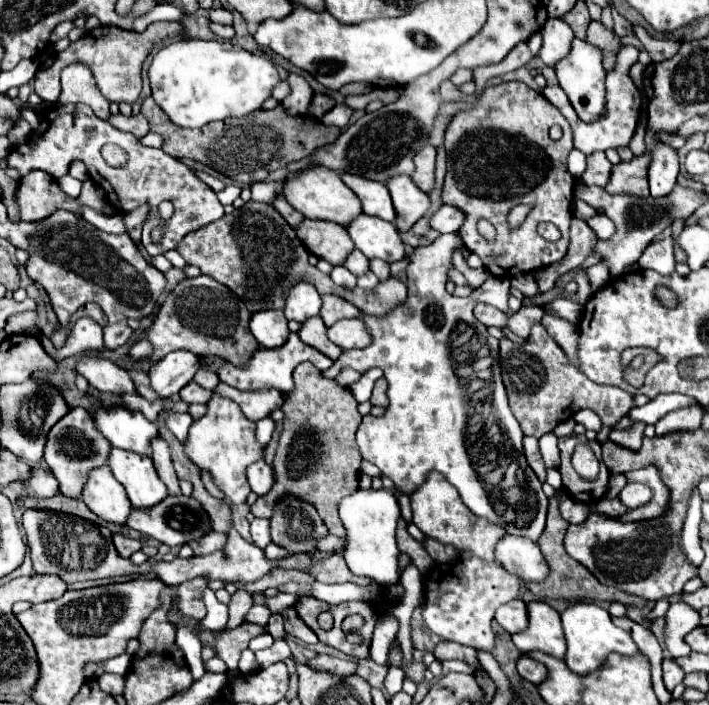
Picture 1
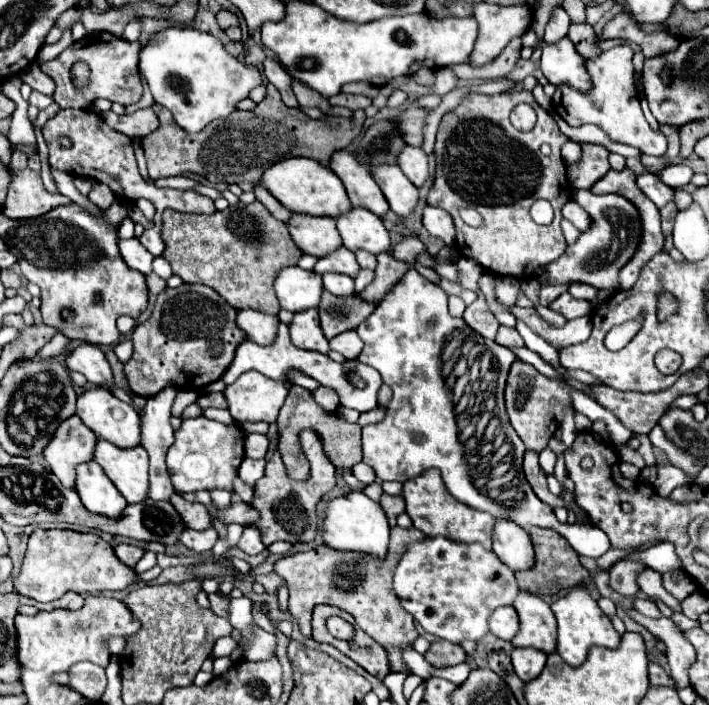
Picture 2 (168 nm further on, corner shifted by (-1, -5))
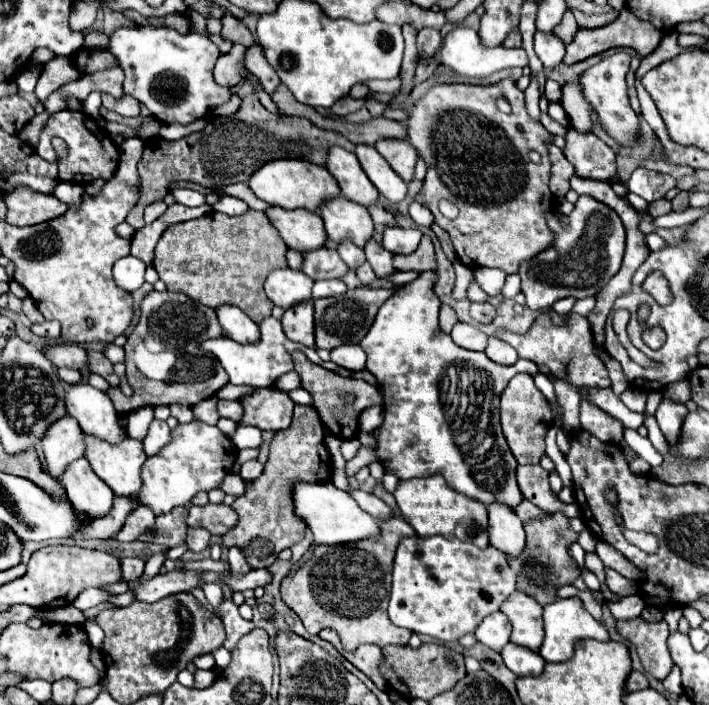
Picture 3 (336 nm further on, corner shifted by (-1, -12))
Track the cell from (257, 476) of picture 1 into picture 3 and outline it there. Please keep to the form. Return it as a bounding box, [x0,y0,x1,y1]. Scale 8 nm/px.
[239,460,263,482]

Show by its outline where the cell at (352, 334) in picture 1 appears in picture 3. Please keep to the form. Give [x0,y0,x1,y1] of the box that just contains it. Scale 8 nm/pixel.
[331,344,365,370]

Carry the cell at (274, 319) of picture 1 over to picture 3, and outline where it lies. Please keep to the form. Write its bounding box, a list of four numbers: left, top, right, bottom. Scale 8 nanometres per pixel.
[217,306,261,344]

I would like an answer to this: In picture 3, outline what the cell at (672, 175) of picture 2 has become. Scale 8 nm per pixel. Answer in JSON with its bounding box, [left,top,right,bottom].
[627,168,677,202]

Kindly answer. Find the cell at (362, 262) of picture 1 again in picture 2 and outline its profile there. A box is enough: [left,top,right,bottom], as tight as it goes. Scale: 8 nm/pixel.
[315,247,359,277]

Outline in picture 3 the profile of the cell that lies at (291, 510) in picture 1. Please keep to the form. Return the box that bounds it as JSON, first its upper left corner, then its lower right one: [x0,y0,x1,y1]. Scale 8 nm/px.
[221,406,331,568]

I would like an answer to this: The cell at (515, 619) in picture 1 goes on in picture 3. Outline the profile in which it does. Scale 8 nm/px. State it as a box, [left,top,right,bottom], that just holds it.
[475,612,511,652]

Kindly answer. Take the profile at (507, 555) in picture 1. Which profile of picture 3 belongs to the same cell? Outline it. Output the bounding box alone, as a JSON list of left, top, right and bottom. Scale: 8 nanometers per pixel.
[489,504,525,556]

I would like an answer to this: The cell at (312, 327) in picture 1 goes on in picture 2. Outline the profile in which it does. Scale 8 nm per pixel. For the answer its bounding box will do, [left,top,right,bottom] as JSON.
[289,309,329,353]

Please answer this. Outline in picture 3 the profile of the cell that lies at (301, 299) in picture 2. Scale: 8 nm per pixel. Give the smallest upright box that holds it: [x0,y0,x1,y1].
[265,268,313,310]

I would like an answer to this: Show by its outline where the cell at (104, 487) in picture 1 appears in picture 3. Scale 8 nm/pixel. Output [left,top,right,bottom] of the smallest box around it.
[59,458,113,518]

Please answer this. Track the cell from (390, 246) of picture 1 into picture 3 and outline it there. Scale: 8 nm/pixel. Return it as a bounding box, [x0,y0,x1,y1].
[319,196,373,248]

